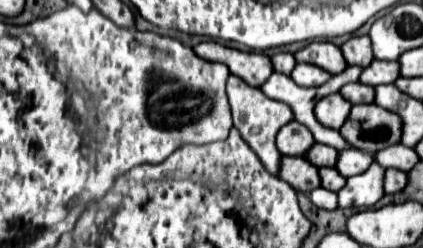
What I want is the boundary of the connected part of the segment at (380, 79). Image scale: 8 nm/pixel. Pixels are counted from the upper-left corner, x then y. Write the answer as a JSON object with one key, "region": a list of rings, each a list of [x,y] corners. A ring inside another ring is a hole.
{"region":[[[374,60],[370,66],[362,70],[360,82],[368,86],[378,86],[378,84],[392,84],[400,76],[398,72],[398,62],[388,62],[388,60]]]}

